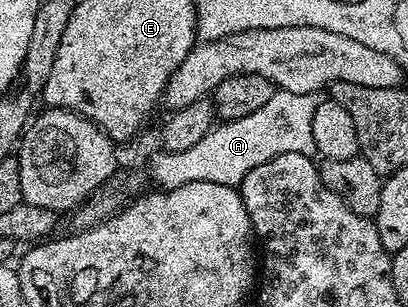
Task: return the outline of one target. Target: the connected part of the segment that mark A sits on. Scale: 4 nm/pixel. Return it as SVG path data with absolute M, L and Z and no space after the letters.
M276 90L273 98L260 106L254 114L245 118L216 123L201 138L201 142L189 146L189 150L169 152L160 150L151 156L147 168L160 189L176 188L185 182L221 182L230 188L236 187L249 174L265 162L281 154L316 155L313 142L313 110L317 110L320 97L314 92L293 94Z

